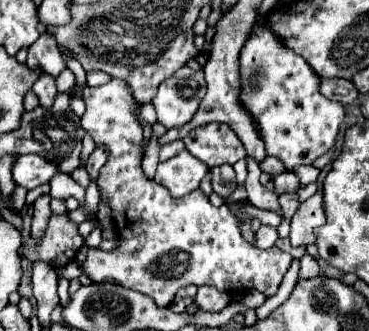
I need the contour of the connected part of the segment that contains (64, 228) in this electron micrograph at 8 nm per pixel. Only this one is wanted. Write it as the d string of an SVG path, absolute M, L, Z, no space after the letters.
M51 215L43 241L39 245L33 245L33 241L29 239L21 247L21 255L27 257L29 261L39 259L53 267L59 267L71 263L81 245L83 237L79 235L77 225L73 225L67 219L67 215Z

